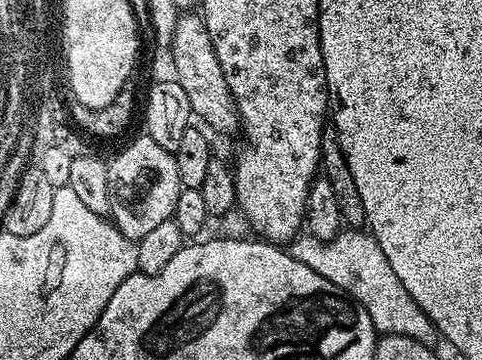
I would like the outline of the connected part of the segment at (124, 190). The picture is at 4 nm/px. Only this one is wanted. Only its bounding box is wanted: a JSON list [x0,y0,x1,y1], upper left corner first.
[107,136,183,243]

